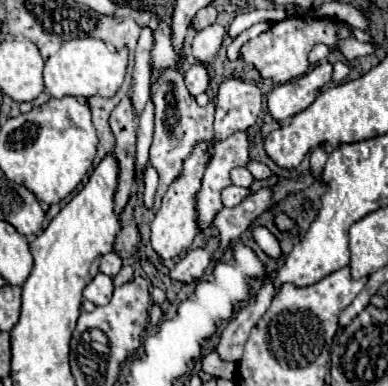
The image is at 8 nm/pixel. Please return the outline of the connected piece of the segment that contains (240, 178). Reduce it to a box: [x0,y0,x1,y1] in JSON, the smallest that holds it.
[230,168,254,188]

